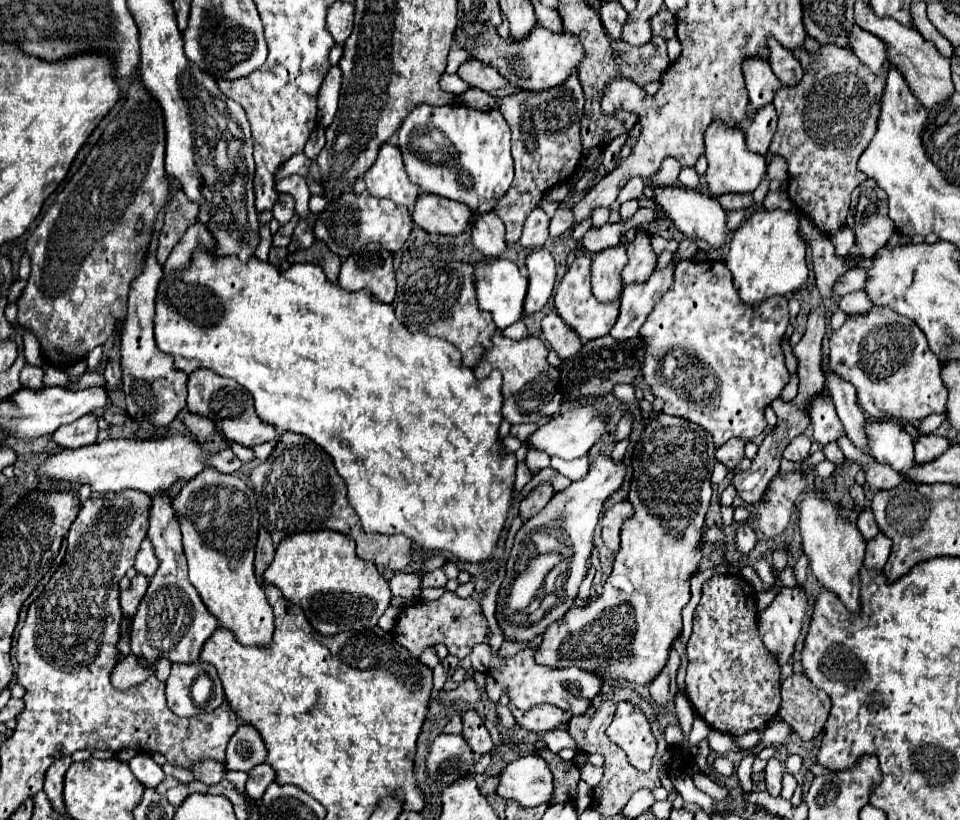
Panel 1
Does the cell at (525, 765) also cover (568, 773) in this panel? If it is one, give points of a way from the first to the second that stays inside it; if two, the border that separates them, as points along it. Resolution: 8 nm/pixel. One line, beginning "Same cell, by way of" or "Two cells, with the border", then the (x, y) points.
Two cells, with the border (536, 753), (546, 761), (546, 764), (548, 764), (550, 772), (553, 774), (553, 791), (551, 791), (551, 798), (549, 803)

